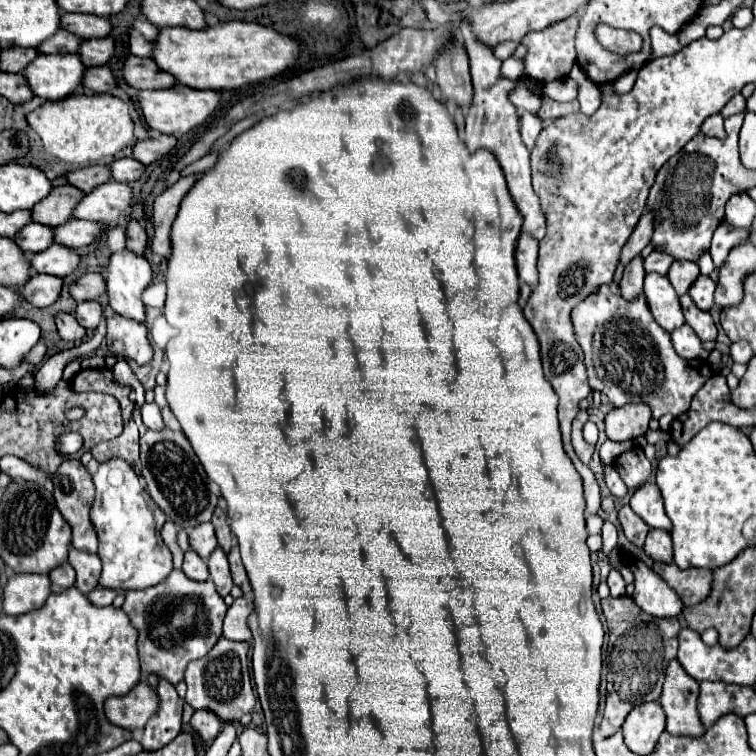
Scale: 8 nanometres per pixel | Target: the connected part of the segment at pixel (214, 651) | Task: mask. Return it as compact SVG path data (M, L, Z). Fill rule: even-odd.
M220 637L218 643L208 651L198 661L192 661L186 667L186 703L190 703L194 709L208 709L214 711L222 721L240 721L242 715L250 713L256 695L250 685L250 675L248 675L248 649L250 643L246 641L230 641Z

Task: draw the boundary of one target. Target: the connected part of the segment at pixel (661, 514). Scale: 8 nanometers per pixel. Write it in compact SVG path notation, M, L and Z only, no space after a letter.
M644 483L638 487L630 499L630 507L640 515L650 527L670 531L672 523L662 507L662 495L654 483Z

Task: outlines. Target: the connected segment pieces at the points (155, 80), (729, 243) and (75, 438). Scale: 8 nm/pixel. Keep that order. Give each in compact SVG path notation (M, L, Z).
M130 55L124 63L124 79L136 89L164 89L176 85L174 75L162 71L150 57Z
M722 223L712 239L712 247L710 247L710 255L714 259L714 265L720 267L726 259L726 255L730 253L732 247L736 247L738 243L742 243L750 233L746 229L734 229L728 223Z
M68 433L68 435L64 435L64 437L60 439L60 443L58 443L58 449L60 449L62 453L66 453L66 455L76 453L80 447L82 447L82 437L80 437L78 433Z

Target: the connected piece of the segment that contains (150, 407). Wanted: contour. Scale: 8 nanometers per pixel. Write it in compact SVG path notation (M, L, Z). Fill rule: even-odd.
M146 403L142 407L142 421L148 429L154 429L154 431L162 431L166 427L162 413L160 413L160 407L156 403Z

